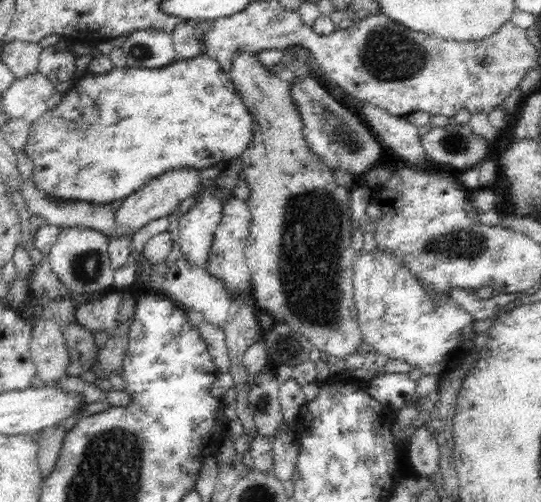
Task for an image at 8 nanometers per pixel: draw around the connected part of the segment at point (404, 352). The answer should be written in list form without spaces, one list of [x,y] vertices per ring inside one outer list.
[[[375,249],[374,252],[363,252],[362,250],[358,253],[355,253],[355,261],[353,265],[353,286],[354,286],[354,299],[356,303],[357,310],[357,321],[360,327],[360,331],[363,334],[363,339],[365,343],[369,343],[373,347],[373,351],[377,353],[382,353],[387,355],[391,359],[400,359],[401,361],[407,361],[412,367],[421,369],[423,375],[435,375],[441,374],[445,363],[450,359],[450,356],[454,351],[457,350],[456,346],[466,335],[461,335],[461,329],[471,325],[471,321],[475,321],[473,316],[464,310],[459,304],[453,302],[450,295],[431,296],[425,288],[421,285],[421,282],[418,280],[418,277],[415,277],[413,273],[410,272],[410,269],[404,265],[402,259],[398,257],[397,253],[391,253],[390,251],[383,251],[382,249]]]

